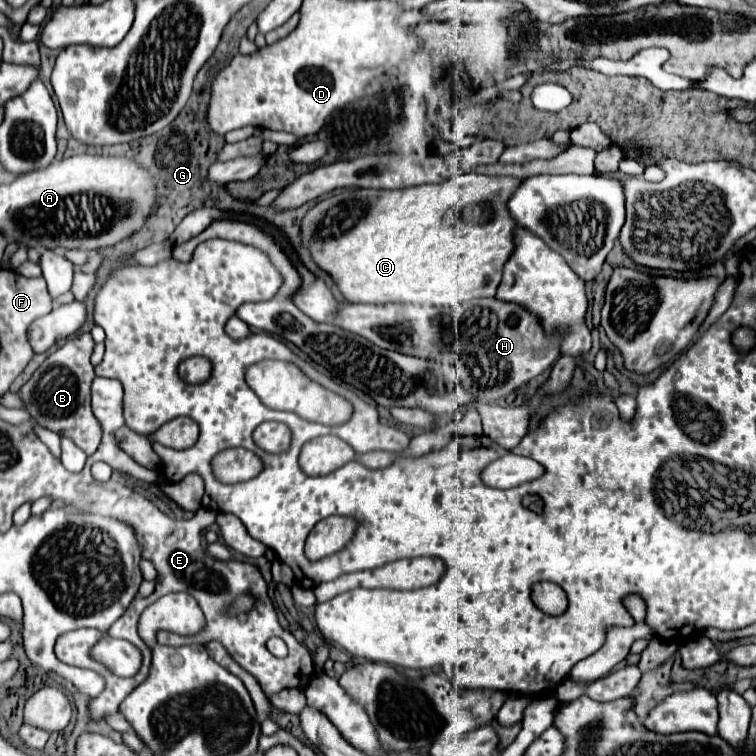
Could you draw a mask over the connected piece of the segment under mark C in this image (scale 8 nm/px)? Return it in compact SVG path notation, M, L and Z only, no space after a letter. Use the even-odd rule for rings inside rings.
M465 173L459 177L451 177L443 183L435 185L419 185L419 187L407 187L407 189L395 189L395 191L383 191L383 189L347 189L337 195L331 195L329 199L317 203L303 219L301 223L301 237L309 243L313 259L323 267L339 285L341 293L351 303L427 303L427 305L455 305L465 303L477 297L495 297L495 291L503 277L503 267L513 255L515 245L515 231L519 229L517 221L509 213L509 199L517 191L517 187L523 181L517 177L491 177L491 175L479 175L479 173Z

